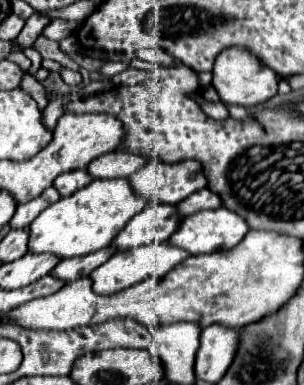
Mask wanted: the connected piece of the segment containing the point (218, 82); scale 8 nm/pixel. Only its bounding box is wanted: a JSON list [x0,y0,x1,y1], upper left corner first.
[212,48,278,106]

